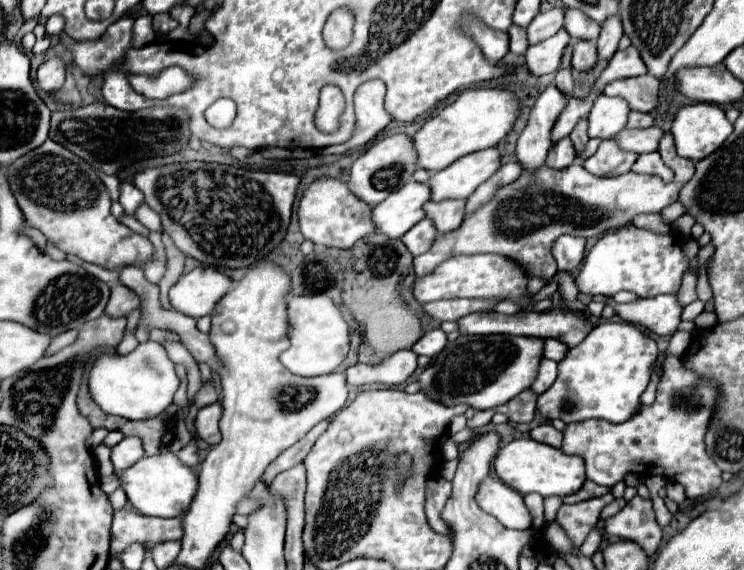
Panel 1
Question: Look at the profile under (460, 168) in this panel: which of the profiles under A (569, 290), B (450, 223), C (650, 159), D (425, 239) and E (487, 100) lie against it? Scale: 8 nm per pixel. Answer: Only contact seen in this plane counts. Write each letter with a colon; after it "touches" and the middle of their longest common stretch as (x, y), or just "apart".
A: apart
B: touches (448, 198)
C: apart
D: apart
E: touches (463, 156)

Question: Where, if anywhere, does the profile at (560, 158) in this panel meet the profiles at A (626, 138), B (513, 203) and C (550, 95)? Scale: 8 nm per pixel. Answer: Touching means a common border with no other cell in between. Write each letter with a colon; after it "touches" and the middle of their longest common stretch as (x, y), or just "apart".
A: apart
B: touches (558, 168)
C: touches (548, 152)

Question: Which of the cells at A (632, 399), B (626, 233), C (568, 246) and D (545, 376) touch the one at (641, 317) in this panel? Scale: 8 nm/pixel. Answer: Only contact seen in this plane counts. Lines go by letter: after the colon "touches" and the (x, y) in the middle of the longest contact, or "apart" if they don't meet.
A: touches (638, 327)
B: touches (657, 295)
C: apart
D: apart

